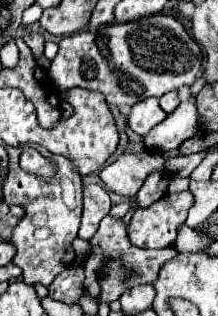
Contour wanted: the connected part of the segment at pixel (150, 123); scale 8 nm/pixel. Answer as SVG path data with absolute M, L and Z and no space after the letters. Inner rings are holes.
M150 97L150 99L144 99L136 105L132 105L132 111L130 111L130 117L128 117L128 127L136 135L146 135L164 117L166 117L166 113L160 109L158 99Z

